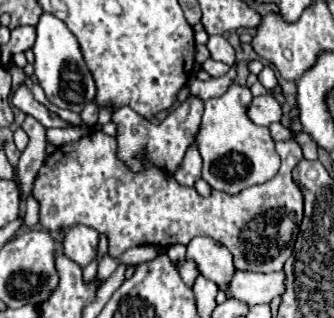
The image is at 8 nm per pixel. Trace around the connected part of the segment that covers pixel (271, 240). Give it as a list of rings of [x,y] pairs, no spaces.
[[[96,131],[64,147],[56,147],[56,151],[50,155],[50,161],[46,159],[42,169],[38,171],[32,195],[40,201],[42,227],[46,227],[48,231],[58,231],[76,223],[88,225],[108,237],[110,257],[118,257],[126,249],[140,245],[188,245],[190,239],[200,235],[212,237],[228,247],[234,257],[236,269],[252,273],[272,273],[282,271],[284,261],[292,255],[302,221],[302,191],[292,181],[292,169],[302,159],[302,149],[296,141],[290,139],[276,143],[276,151],[282,157],[282,167],[274,179],[262,185],[248,187],[238,195],[212,191],[208,197],[202,197],[196,193],[194,187],[182,187],[170,173],[164,173],[162,169],[144,169],[144,173],[132,173],[132,169],[128,169],[128,165],[124,165],[124,161],[116,157],[116,139],[102,131]]]

